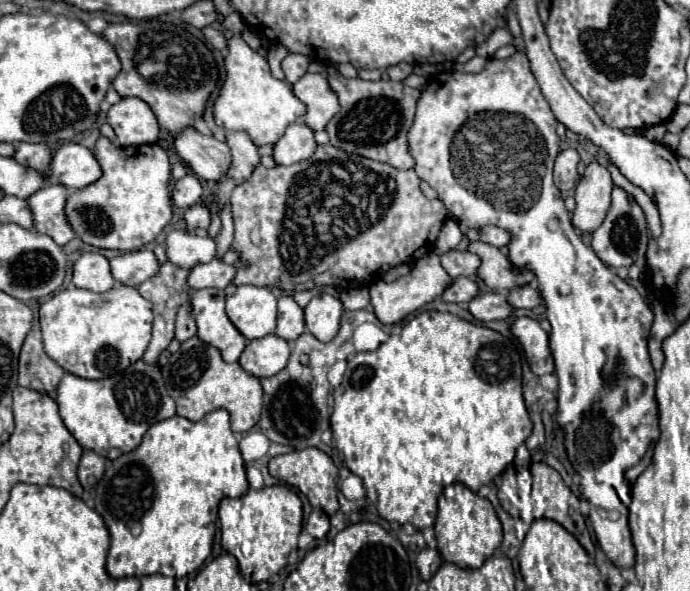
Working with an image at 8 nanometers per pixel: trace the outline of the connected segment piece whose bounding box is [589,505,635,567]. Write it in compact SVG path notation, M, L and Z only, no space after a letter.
M593 507L589 519L593 523L598 546L605 551L605 555L617 567L633 567L635 563L635 549L633 539L629 533L627 521L611 521L605 515L605 507Z

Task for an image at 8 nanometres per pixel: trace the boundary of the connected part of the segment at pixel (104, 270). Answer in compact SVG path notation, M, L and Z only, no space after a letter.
M83 253L73 267L73 283L95 293L109 291L115 285L109 259L101 253Z

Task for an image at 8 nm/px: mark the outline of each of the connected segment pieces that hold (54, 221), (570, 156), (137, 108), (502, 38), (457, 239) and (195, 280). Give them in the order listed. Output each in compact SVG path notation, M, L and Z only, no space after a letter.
M45 185L41 191L31 195L27 201L31 205L35 229L39 233L49 235L57 245L65 245L67 241L75 237L65 217L67 189L63 185Z
M565 149L555 159L555 185L559 191L567 193L575 187L577 181L577 165L579 165L579 153L577 149Z
M125 97L113 105L107 113L107 121L115 129L121 147L157 143L159 139L159 123L153 109L137 97Z
M495 29L493 35L481 47L477 47L477 55L481 55L481 57L493 57L493 53L499 47L509 45L509 43L511 43L511 33L507 29Z
M447 219L435 241L435 253L443 255L443 253L455 249L461 243L461 239L463 239L463 231L461 231L459 223L455 219Z
M213 259L211 263L205 265L195 265L189 275L189 285L193 289L203 289L203 287L215 287L215 289L225 289L237 273L235 265L227 265L219 259Z

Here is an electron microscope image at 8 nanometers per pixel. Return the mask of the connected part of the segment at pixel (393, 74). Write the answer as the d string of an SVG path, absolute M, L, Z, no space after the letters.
M399 63L399 65L393 65L387 69L387 75L393 79L393 81L403 81L407 75L413 73L413 65L409 63Z

